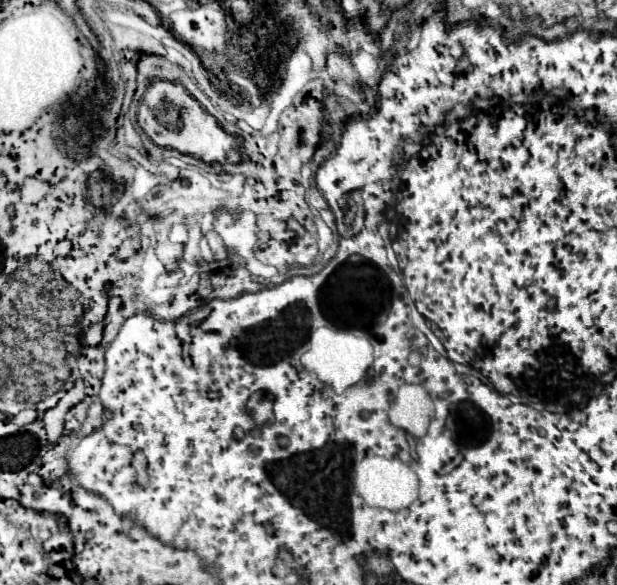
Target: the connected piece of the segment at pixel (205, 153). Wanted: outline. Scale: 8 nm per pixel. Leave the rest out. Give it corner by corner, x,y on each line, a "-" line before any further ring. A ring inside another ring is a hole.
154,83
150,85
148,93
144,95
140,109
138,109
138,125
146,131
146,135
160,147
172,147
180,153
190,153
194,157
200,157
206,163
214,163
214,161
230,161
230,163
240,163
242,157
238,153
238,145
240,141
228,133
224,133
220,129
220,125
216,123
216,119
212,115
208,115
200,103
196,99
192,99
186,89
178,83
-
158,105
174,105
180,113
178,119
178,127
172,129
170,125
164,125
156,119
156,107

